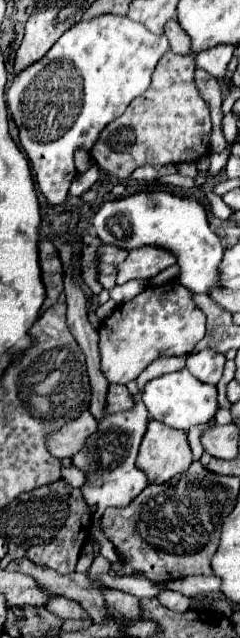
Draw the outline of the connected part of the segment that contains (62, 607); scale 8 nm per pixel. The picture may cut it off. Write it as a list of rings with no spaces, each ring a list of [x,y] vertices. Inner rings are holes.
[[[59,595],[57,597],[51,597],[45,607],[47,607],[47,611],[55,613],[61,619],[89,619],[89,615],[81,607],[81,603],[71,601],[67,597],[59,597]]]

